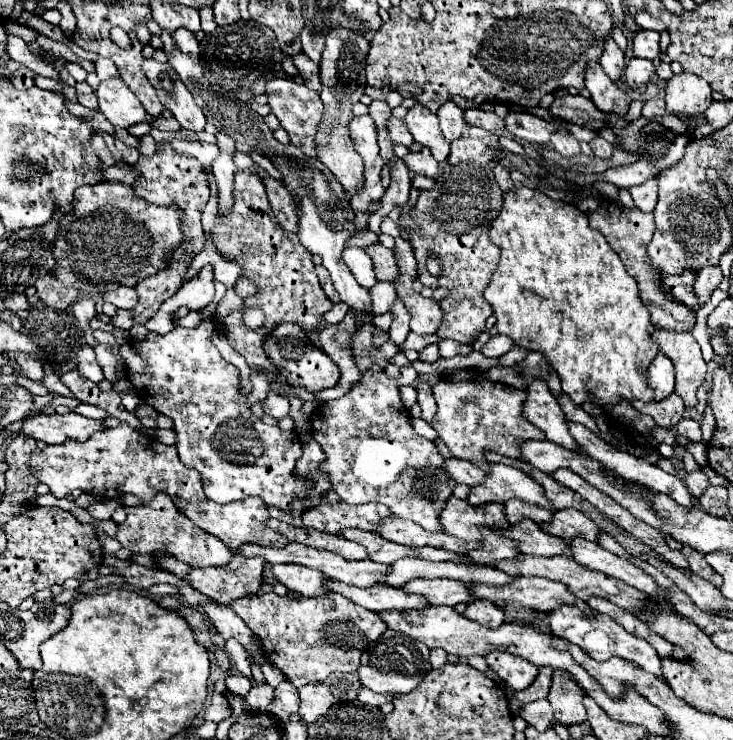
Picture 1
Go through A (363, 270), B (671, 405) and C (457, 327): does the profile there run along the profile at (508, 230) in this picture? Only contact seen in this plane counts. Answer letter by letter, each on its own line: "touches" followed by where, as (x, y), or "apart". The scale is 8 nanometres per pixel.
A: apart
B: touches (642, 400)
C: touches (499, 255)

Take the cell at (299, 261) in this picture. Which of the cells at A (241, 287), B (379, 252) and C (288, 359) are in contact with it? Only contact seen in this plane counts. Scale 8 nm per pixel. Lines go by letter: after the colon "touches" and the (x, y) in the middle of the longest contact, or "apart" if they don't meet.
A: touches (254, 284)
B: apart
C: touches (269, 333)

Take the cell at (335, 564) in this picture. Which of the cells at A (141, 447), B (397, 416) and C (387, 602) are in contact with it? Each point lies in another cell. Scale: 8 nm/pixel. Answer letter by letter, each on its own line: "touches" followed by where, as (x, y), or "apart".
A: touches (261, 545)
B: apart
C: touches (352, 584)

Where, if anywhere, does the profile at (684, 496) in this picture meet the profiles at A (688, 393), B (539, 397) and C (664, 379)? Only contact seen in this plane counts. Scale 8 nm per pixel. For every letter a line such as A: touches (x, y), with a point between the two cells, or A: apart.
A: apart
B: touches (572, 436)
C: apart

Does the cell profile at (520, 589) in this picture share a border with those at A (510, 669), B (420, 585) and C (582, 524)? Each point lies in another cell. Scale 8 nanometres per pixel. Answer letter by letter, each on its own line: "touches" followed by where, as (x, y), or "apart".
A: apart
B: touches (467, 592)
C: apart

